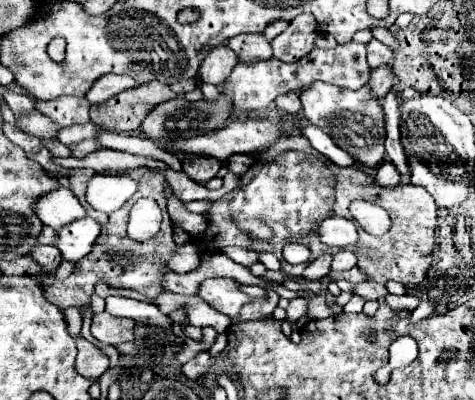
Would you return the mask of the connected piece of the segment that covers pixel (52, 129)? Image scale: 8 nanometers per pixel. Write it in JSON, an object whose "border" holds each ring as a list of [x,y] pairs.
{"border":[[[34,112],[34,114],[28,114],[28,116],[22,116],[18,118],[20,120],[20,128],[30,134],[30,136],[36,136],[40,140],[56,140],[58,138],[58,132],[62,130],[54,120],[50,120],[48,116],[40,114],[40,112]]]}

